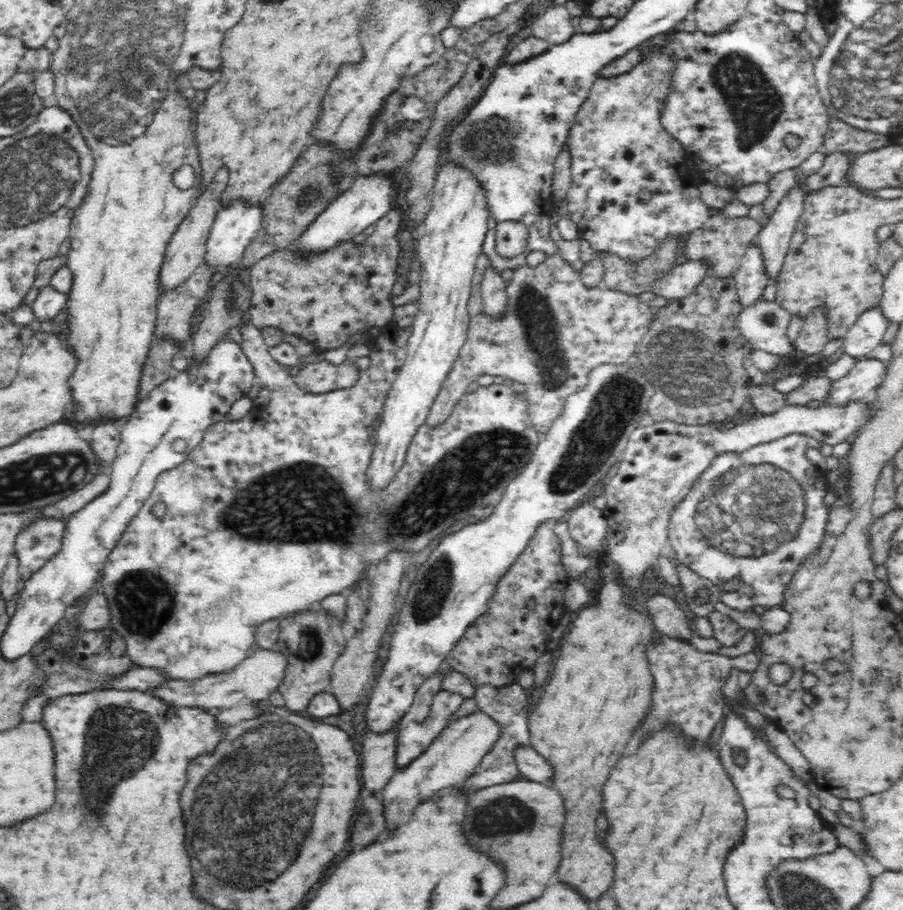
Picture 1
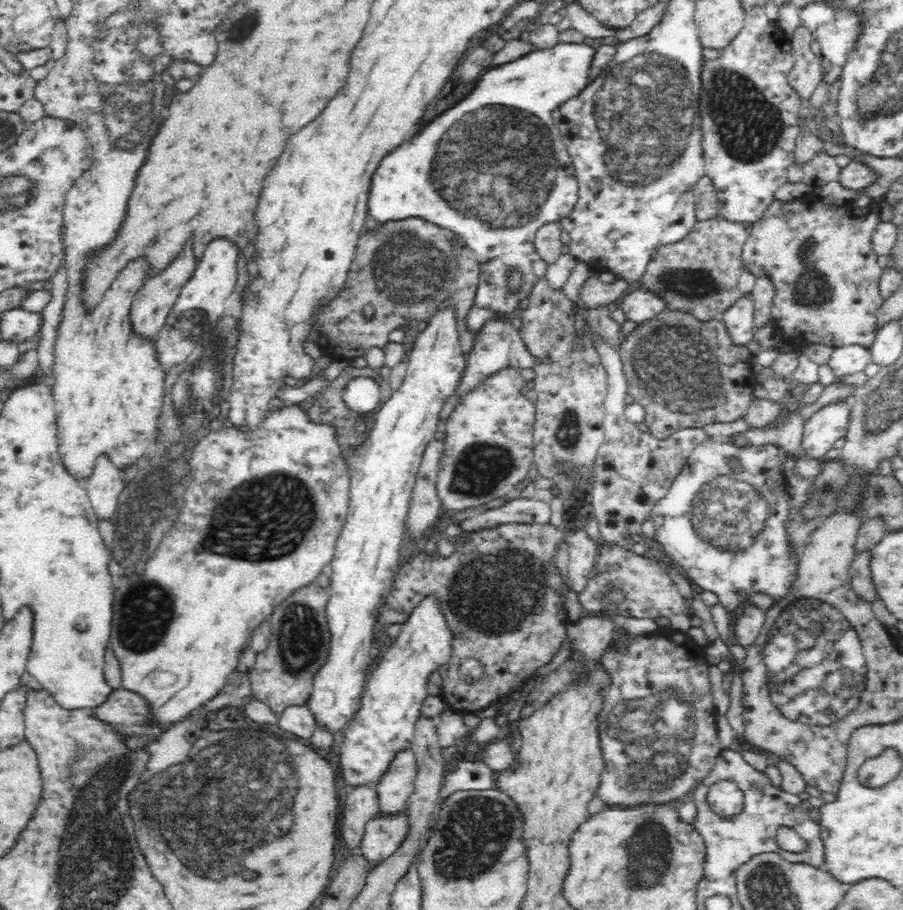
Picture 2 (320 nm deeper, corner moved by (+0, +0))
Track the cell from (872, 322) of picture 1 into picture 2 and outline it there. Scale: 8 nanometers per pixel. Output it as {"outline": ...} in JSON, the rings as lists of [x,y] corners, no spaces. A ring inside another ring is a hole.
{"outline":[[[849,344],[834,349],[828,365],[832,368],[835,378],[842,378],[863,371],[870,363],[873,363],[870,347]]]}

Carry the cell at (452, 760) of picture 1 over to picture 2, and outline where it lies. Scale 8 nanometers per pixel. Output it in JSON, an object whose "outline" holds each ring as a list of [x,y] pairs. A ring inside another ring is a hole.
{"outline":[[[407,804],[403,809],[393,813],[378,811],[365,825],[365,833],[361,840],[361,852],[368,864],[393,855],[410,832],[410,815]]]}

